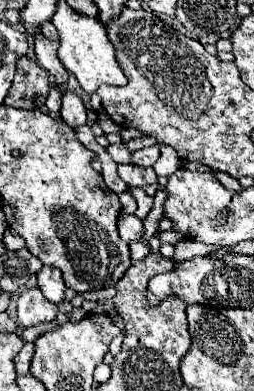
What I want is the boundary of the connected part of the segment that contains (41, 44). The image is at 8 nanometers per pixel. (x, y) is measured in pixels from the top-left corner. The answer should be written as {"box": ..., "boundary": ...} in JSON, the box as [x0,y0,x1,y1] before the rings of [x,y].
{"box":[33,34,69,84],"boundary":[[[35,34],[33,40],[35,40],[33,48],[35,48],[37,62],[39,62],[59,84],[63,84],[63,82],[69,78],[69,74],[67,74],[65,66],[61,64],[61,60],[57,58],[57,40],[49,40],[49,38],[45,38],[43,34]]]}

